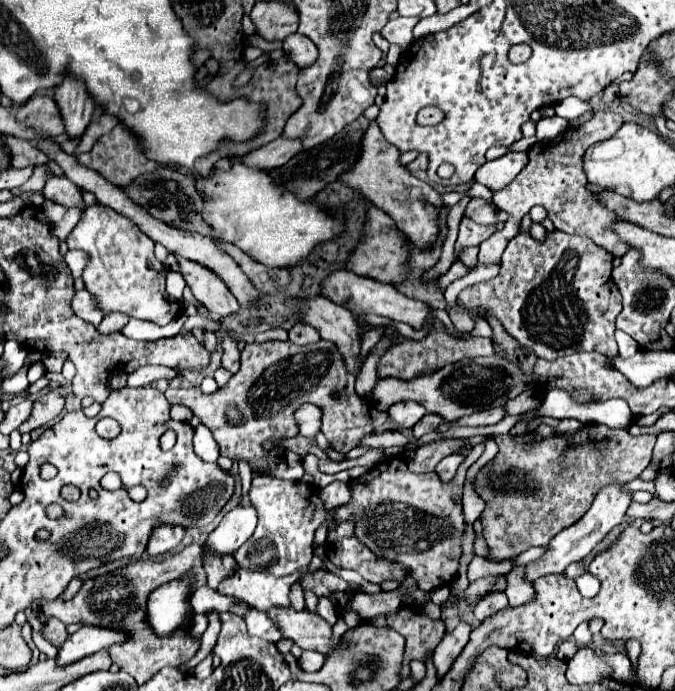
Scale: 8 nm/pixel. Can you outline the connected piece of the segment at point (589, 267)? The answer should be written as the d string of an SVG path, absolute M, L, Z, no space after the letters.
M559 230L549 232L545 242L535 242L529 234L517 234L505 248L501 258L501 270L495 278L465 288L457 304L461 310L481 308L499 320L505 332L519 342L519 346L535 352L539 358L555 360L557 356L567 356L577 350L601 352L609 358L617 358L615 342L615 318L622 310L622 297L611 282L611 262L613 256L593 244L587 236L571 236Z

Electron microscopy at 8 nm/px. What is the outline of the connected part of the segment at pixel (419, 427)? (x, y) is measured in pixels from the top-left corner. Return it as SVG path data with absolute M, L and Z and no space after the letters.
M425 414L425 416L411 428L411 432L413 432L415 438L421 438L423 434L435 430L441 422L443 422L443 418L439 418L439 414Z

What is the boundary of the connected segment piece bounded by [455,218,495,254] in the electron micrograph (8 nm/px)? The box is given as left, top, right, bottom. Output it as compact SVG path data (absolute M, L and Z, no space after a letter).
M463 218L461 226L459 226L459 238L455 242L455 254L459 250L465 250L467 246L479 246L493 232L495 232L495 226L481 226L481 224L471 222L469 218Z

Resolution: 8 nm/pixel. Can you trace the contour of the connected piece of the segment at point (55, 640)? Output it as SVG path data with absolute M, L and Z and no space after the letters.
M55 618L45 620L45 624L43 624L43 628L41 628L41 634L43 634L43 638L45 638L49 644L53 644L57 650L59 650L59 646L63 646L63 642L69 638L67 626L65 626L63 622L55 620Z

